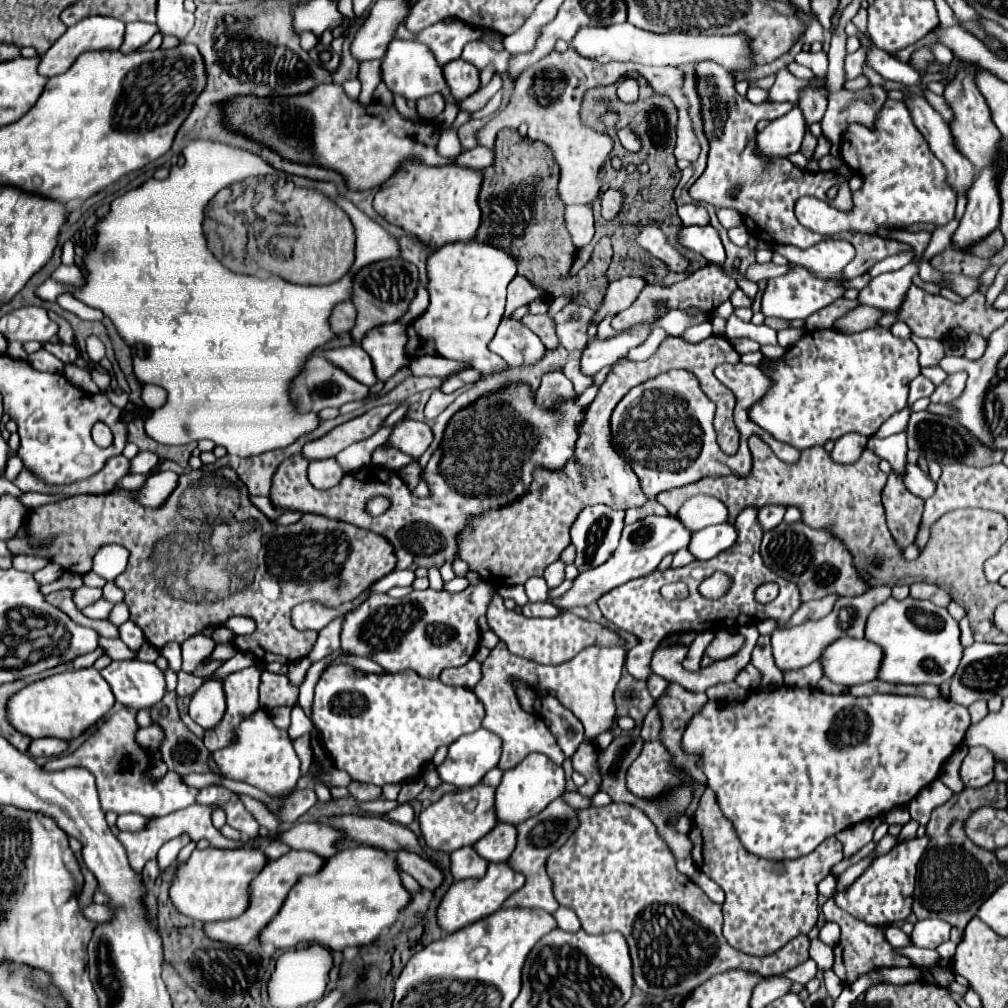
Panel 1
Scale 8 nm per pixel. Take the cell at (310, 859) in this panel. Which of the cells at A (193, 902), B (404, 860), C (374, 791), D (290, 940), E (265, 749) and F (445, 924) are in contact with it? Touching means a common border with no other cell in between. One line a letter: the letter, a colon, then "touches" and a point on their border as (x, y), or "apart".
A: touches (248, 901)
B: apart
C: apart
D: touches (287, 895)
E: apart
F: apart

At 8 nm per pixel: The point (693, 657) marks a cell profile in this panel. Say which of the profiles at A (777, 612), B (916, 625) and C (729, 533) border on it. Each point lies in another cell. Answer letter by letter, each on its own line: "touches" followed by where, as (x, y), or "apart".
A: touches (706, 630)
B: apart
C: apart

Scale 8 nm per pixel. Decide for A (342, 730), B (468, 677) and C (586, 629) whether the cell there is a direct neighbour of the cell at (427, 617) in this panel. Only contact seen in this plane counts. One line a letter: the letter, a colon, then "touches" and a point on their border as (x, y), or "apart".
A: touches (414, 671)
B: touches (454, 667)
C: touches (489, 601)

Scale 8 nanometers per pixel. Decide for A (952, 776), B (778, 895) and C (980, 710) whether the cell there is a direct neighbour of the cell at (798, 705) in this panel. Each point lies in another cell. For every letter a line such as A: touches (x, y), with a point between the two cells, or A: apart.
A: touches (948, 758)
B: touches (744, 846)
C: touches (969, 715)

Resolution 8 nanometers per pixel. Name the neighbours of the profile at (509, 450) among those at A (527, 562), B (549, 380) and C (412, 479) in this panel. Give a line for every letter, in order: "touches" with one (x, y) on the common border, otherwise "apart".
A: touches (528, 486)
B: touches (548, 408)
C: touches (404, 481)

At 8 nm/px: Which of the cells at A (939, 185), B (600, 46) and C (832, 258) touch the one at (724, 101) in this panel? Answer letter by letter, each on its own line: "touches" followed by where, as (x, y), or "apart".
A: touches (824, 201)
B: touches (714, 61)
C: touches (798, 247)

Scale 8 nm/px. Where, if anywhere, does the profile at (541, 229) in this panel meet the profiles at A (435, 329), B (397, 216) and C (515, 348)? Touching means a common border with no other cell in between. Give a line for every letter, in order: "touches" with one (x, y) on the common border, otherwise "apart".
A: touches (501, 248)
B: touches (479, 205)
C: apart

